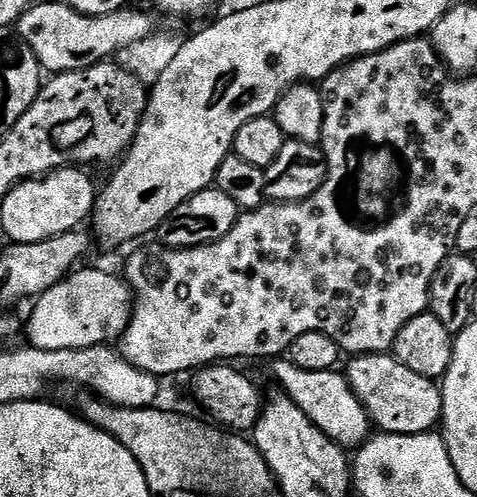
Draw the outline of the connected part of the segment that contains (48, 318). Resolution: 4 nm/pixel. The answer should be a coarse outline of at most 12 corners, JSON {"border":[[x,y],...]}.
{"border":[[76,269],[34,299],[26,341],[61,352],[118,343],[133,295]]}

